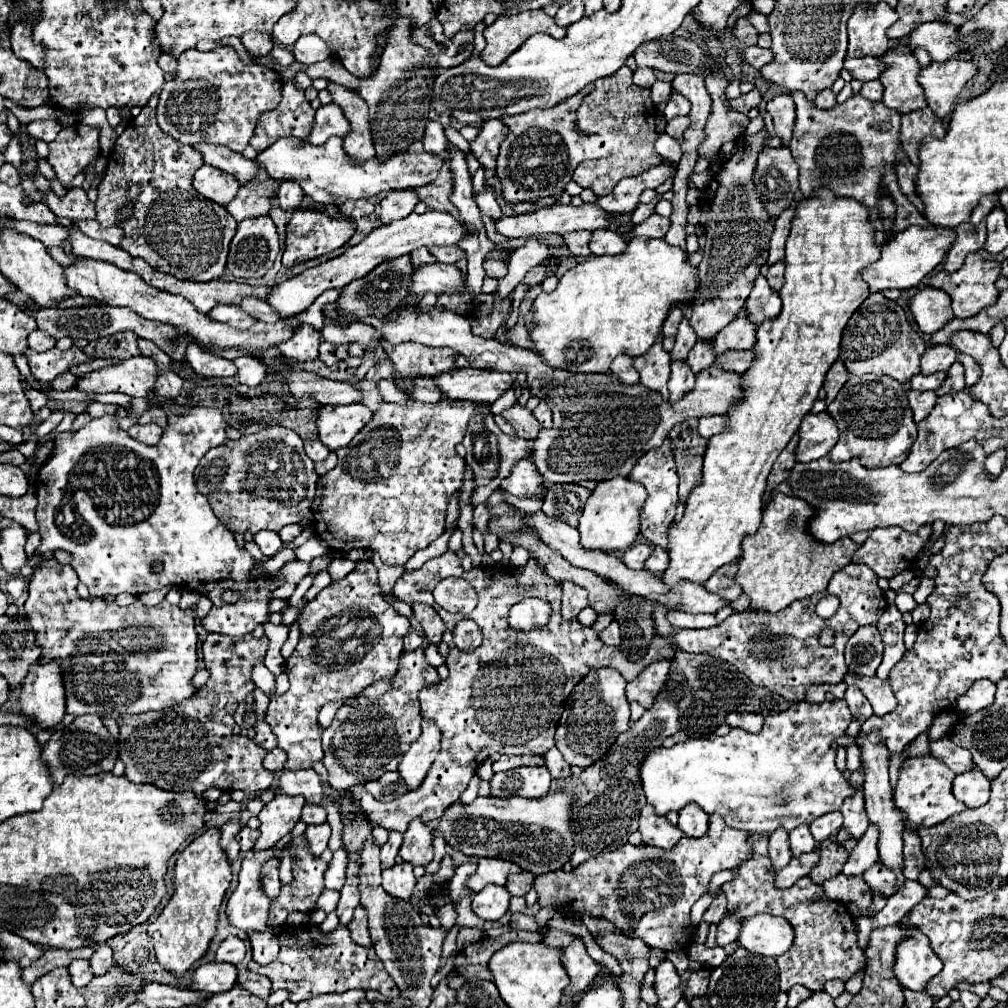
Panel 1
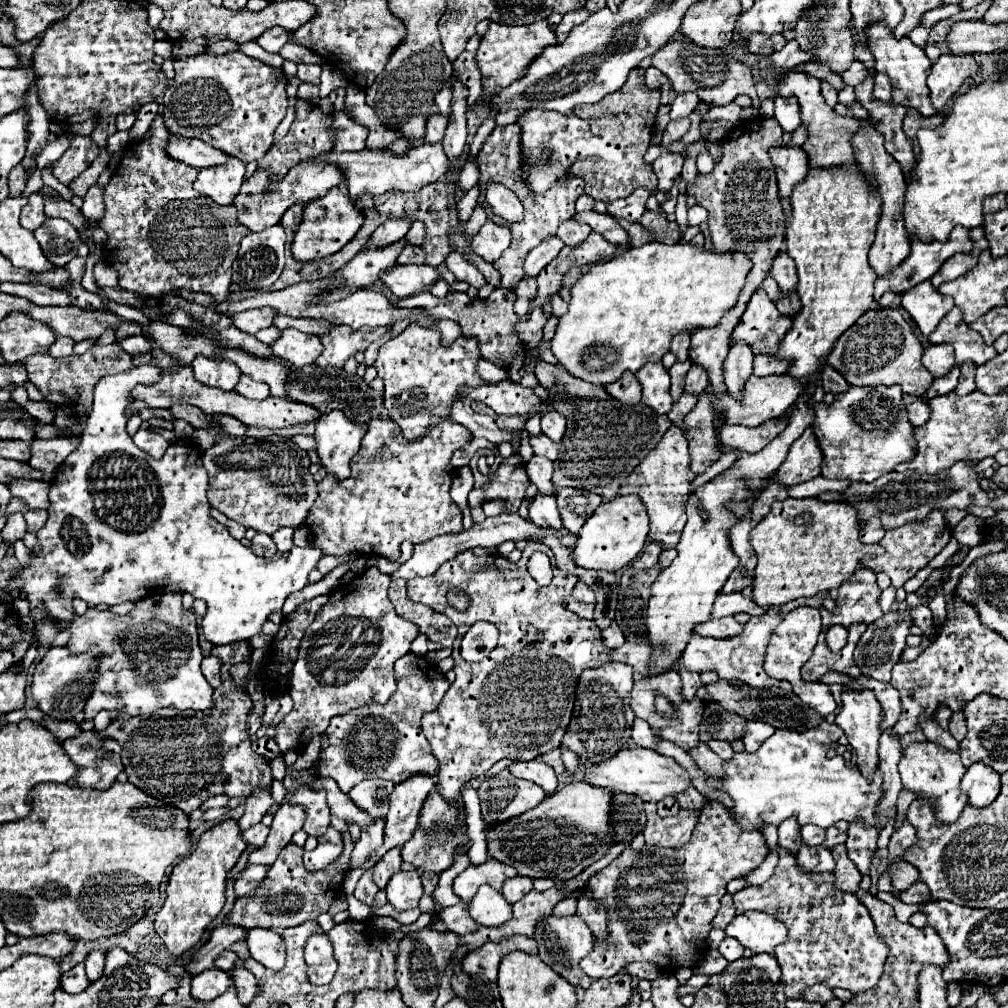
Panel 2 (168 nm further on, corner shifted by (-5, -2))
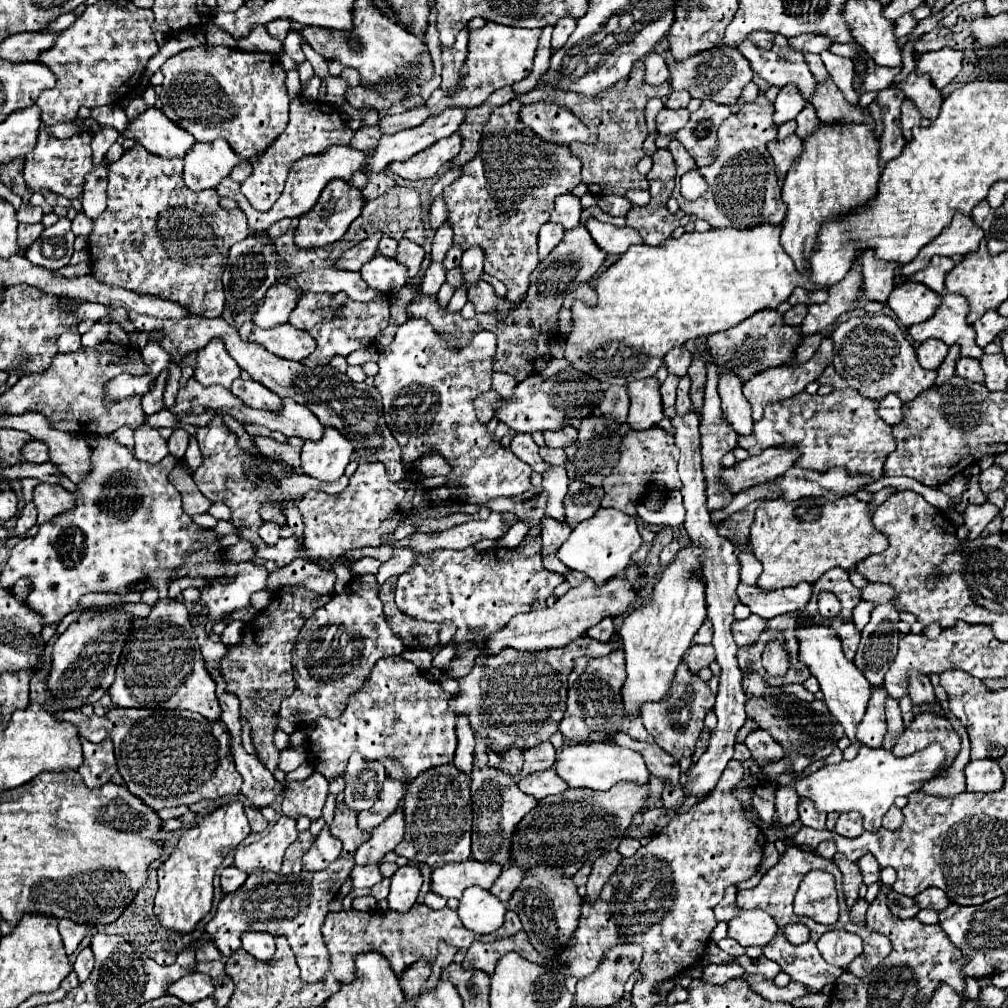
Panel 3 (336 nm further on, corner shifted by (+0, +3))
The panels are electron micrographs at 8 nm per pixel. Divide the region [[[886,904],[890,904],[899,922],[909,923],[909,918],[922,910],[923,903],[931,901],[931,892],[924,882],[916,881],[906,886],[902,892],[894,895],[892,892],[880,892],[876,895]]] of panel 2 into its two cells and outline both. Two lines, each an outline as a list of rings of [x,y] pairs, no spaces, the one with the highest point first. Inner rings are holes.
[[[916,881],[906,886],[902,892],[896,895],[905,904],[926,903],[931,901],[931,892],[924,882]]]
[[[880,892],[876,895],[877,898],[880,898],[886,904],[890,904],[893,909],[895,916],[899,922],[909,923],[909,918],[913,916],[916,912],[922,910],[924,907],[923,903],[905,904],[899,900],[899,898],[894,895],[892,892]]]

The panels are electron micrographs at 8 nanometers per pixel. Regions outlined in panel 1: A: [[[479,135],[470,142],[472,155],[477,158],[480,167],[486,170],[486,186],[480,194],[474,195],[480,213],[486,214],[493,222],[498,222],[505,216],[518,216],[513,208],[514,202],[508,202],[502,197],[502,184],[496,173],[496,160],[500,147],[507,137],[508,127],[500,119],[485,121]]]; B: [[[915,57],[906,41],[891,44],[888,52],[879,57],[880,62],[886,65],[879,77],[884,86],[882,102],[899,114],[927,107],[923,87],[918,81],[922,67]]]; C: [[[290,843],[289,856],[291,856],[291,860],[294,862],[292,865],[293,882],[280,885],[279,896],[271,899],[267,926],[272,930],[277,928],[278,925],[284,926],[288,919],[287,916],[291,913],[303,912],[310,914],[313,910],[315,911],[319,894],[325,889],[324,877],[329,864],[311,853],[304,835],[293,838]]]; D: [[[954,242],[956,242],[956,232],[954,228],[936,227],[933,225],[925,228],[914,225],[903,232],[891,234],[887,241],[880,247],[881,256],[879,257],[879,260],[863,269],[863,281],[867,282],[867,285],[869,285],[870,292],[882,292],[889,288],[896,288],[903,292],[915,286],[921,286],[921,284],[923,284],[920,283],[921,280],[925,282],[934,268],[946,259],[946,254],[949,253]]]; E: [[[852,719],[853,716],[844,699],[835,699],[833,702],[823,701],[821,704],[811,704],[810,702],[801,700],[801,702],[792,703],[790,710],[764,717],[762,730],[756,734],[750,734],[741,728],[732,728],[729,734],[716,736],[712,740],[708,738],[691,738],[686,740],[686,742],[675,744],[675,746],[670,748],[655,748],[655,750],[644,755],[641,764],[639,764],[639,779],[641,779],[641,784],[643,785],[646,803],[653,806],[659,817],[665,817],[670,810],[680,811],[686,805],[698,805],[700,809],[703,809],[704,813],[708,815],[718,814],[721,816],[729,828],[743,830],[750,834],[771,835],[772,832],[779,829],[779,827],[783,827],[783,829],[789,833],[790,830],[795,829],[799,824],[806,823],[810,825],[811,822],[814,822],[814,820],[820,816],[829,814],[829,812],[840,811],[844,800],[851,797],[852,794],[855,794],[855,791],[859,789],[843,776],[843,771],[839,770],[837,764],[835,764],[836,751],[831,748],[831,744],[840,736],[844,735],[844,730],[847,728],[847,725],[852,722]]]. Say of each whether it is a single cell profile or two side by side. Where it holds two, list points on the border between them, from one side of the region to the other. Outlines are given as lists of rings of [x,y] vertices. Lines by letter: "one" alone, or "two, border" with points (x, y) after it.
A: two, border (486, 185), (494, 191), (496, 202), (504, 214)
B: one
C: one
D: one
E: one

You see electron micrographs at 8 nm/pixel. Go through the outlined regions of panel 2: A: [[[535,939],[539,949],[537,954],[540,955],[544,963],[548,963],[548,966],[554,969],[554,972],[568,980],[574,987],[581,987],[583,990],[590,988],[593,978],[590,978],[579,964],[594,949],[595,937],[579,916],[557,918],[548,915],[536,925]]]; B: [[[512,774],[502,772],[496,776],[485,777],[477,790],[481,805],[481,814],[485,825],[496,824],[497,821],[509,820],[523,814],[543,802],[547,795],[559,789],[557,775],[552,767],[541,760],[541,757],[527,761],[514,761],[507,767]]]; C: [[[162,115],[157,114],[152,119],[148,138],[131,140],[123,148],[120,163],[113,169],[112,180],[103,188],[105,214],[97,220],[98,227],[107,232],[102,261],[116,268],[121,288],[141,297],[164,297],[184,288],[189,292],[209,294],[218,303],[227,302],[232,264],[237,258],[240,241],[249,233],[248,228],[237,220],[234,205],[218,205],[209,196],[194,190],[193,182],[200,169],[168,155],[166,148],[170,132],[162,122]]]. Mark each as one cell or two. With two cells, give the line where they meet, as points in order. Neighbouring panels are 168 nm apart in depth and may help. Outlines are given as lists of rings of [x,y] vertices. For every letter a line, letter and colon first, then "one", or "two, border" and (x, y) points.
A: one
B: two, border (511, 774), (537, 783), (547, 794)
C: one

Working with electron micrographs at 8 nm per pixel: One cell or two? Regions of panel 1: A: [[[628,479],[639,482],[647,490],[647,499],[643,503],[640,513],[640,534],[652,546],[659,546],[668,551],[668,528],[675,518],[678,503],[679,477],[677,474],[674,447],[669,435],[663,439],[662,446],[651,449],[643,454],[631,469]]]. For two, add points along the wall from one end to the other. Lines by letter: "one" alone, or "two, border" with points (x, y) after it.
A: one

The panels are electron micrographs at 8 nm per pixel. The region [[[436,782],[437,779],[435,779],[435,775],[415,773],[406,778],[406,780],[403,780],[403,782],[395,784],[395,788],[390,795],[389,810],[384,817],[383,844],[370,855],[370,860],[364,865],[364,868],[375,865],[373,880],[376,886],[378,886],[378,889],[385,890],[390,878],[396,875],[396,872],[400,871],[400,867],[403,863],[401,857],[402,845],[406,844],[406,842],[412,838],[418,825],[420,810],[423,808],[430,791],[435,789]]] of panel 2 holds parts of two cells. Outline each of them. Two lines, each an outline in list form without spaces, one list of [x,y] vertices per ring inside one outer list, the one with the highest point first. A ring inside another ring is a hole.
[[[415,773],[395,784],[390,795],[390,806],[385,815],[384,840],[364,868],[369,868],[384,857],[391,848],[406,844],[417,828],[419,814],[430,791],[435,789],[435,775]]]
[[[397,846],[388,850],[381,860],[375,863],[373,870],[373,880],[378,889],[385,890],[386,885],[396,872],[400,871],[400,867],[403,863],[401,857],[402,847]]]

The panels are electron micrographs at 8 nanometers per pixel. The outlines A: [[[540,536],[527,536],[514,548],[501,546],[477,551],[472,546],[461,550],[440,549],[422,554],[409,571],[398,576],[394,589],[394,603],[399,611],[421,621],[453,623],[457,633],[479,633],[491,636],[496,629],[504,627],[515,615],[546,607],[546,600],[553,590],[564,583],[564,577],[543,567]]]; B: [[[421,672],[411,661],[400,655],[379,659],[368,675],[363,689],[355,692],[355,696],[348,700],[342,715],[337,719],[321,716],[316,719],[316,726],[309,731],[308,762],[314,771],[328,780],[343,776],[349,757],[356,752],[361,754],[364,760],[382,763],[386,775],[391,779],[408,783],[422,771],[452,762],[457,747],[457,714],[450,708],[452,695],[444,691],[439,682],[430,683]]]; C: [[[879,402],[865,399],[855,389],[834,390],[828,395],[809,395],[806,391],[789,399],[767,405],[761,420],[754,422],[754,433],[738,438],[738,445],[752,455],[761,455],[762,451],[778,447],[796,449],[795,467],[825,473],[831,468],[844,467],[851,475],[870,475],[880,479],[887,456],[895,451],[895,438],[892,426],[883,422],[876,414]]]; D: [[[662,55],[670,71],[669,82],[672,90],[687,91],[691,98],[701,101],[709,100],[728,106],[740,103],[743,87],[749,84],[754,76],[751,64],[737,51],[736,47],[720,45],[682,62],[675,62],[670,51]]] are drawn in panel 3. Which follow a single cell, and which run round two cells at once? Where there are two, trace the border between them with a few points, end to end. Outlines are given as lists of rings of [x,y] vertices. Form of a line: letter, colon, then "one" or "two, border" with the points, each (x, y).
A: one
B: one
C: one
D: one

